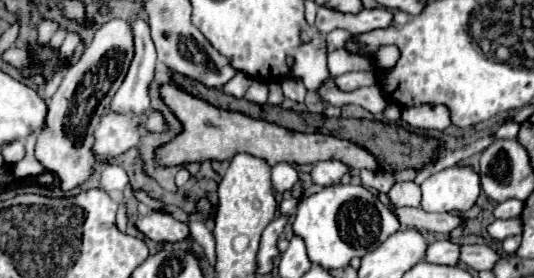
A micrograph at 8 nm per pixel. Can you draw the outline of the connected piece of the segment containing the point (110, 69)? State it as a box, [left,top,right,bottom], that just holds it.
[36,20,134,192]

